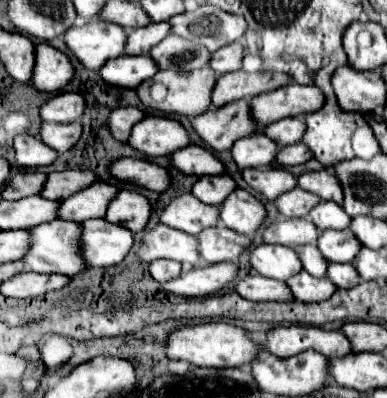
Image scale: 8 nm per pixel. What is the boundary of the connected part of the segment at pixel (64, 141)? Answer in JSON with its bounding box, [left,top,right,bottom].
[38,122,82,152]

